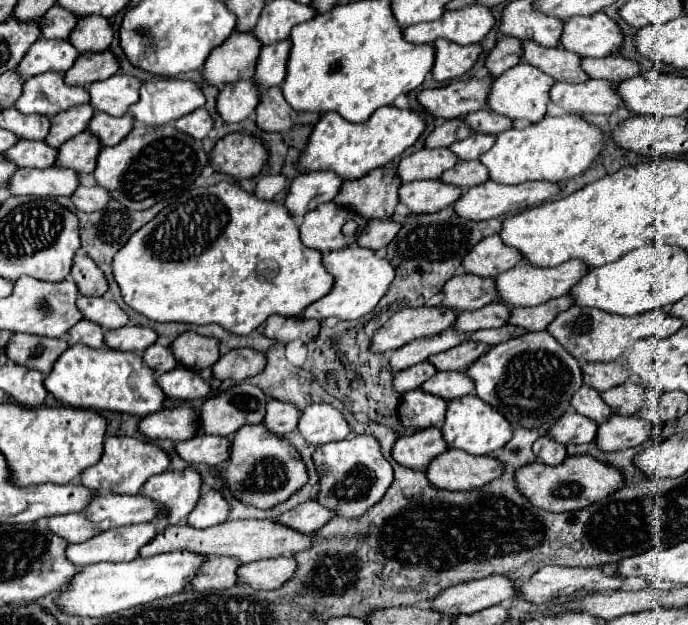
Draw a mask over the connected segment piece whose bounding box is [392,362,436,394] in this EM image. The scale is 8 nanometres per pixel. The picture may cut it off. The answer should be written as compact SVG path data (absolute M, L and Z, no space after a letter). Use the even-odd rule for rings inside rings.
M420 362L420 364L410 366L408 370L402 370L400 374L396 374L392 380L392 386L400 394L404 394L408 390L418 390L434 372L436 372L436 368L430 362Z

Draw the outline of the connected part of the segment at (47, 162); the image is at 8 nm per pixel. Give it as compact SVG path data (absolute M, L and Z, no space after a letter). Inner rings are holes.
M20 140L2 156L14 162L18 168L50 168L56 160L56 150L46 146L44 142Z

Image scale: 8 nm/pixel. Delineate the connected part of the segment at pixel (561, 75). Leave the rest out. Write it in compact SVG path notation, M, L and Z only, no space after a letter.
M536 42L522 44L522 60L536 66L558 82L586 82L588 76L580 68L580 56L564 48L542 48Z

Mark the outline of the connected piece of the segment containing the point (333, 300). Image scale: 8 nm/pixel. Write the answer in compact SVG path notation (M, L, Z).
M348 246L348 248L336 250L336 252L322 254L322 264L334 276L334 286L322 300L310 304L304 310L304 314L302 314L304 318L358 320L360 316L366 316L374 310L374 306L388 292L390 282L394 280L394 268L390 266L390 262L380 258L380 254L376 254L368 248L360 248L360 246Z

